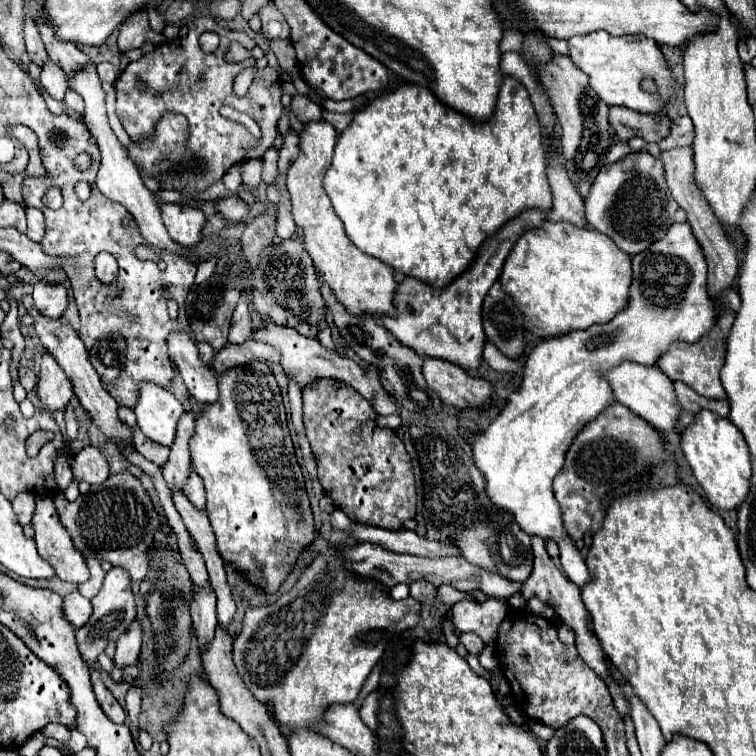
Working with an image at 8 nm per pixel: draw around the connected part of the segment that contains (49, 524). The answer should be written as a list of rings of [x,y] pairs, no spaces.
[[[36,496],[36,514],[32,524],[36,530],[34,540],[38,544],[38,554],[56,570],[56,574],[72,584],[86,582],[90,578],[88,566],[82,554],[74,550],[72,538],[66,534],[50,496]]]

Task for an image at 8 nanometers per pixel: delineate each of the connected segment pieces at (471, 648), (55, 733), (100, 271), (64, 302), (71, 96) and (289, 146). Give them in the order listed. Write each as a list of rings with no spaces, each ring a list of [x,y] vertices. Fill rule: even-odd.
[[[462,632],[460,636],[460,644],[470,652],[470,654],[480,654],[482,652],[482,648],[484,648],[484,642],[480,640],[480,636],[476,636],[474,632]]]
[[[50,723],[42,728],[46,737],[52,737],[60,742],[66,742],[70,737],[70,730],[61,724]]]
[[[100,252],[100,254],[96,256],[94,274],[96,274],[96,278],[98,278],[100,282],[110,284],[110,282],[116,278],[116,274],[118,274],[118,264],[116,264],[116,260],[114,260],[110,254]]]
[[[38,282],[38,284],[34,284],[32,298],[34,298],[34,304],[36,304],[38,312],[42,312],[48,318],[62,316],[66,306],[68,306],[68,294],[66,294],[64,286]]]
[[[68,90],[64,100],[66,100],[66,106],[68,106],[68,108],[72,108],[74,112],[78,112],[80,116],[84,114],[84,102],[82,102],[82,96],[80,96],[80,94],[76,94],[76,92]]]
[[[290,128],[290,130],[284,134],[284,144],[282,144],[282,148],[280,148],[278,168],[280,168],[280,170],[288,170],[296,156],[298,156],[298,134]]]

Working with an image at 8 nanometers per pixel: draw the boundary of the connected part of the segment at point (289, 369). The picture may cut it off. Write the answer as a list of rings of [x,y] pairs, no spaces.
[[[276,324],[260,326],[254,332],[254,340],[262,340],[262,342],[274,346],[282,354],[282,368],[288,374],[288,378],[294,380],[300,386],[300,390],[304,390],[304,386],[314,382],[316,378],[336,378],[336,380],[352,386],[354,390],[358,390],[366,400],[374,402],[374,412],[376,414],[380,414],[380,416],[398,414],[398,404],[394,402],[394,398],[390,398],[390,394],[386,394],[386,390],[382,388],[382,384],[378,380],[378,372],[374,368],[364,370],[354,360],[344,358],[336,352],[330,352],[318,340],[302,336],[294,328],[286,328],[286,326],[276,326]]]

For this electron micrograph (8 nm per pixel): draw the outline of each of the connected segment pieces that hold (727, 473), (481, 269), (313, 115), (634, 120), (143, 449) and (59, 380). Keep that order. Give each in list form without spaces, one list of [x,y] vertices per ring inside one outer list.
[[[710,410],[698,412],[694,424],[682,430],[680,446],[712,506],[720,510],[734,510],[746,500],[752,476],[750,452],[742,432],[738,432],[728,418],[720,418]]]
[[[512,218],[496,236],[488,238],[476,262],[456,278],[450,286],[438,290],[416,278],[404,276],[400,278],[394,306],[398,310],[398,318],[382,316],[382,324],[404,344],[414,348],[418,354],[428,358],[446,358],[464,370],[476,370],[482,362],[482,350],[486,344],[484,328],[482,328],[482,302],[490,284],[494,284],[502,272],[504,260],[514,248],[518,240],[518,218]]]
[[[294,96],[292,98],[292,112],[296,114],[296,118],[302,122],[302,124],[308,124],[312,120],[320,120],[322,118],[322,110],[316,102],[308,100],[308,96]]]
[[[624,106],[610,108],[610,124],[620,140],[630,140],[632,136],[640,136],[646,142],[660,142],[670,134],[672,120],[668,116],[654,118],[650,114],[640,114]]]
[[[134,428],[134,444],[136,444],[136,450],[150,462],[158,464],[160,468],[166,464],[166,458],[170,454],[170,448],[166,446],[160,446],[158,442],[146,438],[138,428]]]
[[[44,352],[38,380],[38,398],[42,400],[42,406],[50,412],[64,410],[72,396],[74,392],[70,378],[66,378],[66,372],[58,366],[58,362],[54,362],[48,352]]]

